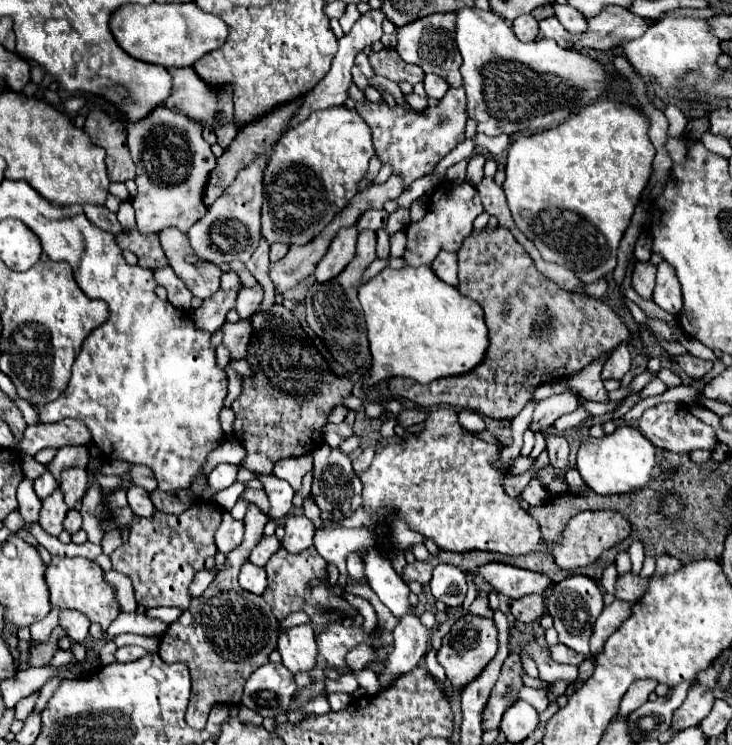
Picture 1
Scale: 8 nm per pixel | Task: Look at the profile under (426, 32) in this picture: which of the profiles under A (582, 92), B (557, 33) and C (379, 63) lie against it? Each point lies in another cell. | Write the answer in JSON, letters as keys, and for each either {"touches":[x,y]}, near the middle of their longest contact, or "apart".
{"A":{"touches":[458,50]},"B":"apart","C":{"touches":[409,62]}}

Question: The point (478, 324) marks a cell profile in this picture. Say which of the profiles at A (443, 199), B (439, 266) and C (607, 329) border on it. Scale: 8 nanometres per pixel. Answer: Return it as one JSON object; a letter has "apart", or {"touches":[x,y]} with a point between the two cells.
{"A":{"touches":[418,266]},"B":{"touches":[441,278]},"C":{"touches":[473,365]}}

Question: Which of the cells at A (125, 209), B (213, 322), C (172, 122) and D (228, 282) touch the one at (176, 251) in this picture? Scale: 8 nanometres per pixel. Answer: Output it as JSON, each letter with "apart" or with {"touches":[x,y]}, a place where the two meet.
{"A":"apart","B":{"touches":[211,295]},"C":{"touches":[172,226]},"D":{"touches":[220,281]}}

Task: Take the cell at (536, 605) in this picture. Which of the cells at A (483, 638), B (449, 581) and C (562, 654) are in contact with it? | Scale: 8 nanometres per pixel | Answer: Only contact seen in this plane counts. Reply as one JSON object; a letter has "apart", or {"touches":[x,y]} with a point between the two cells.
{"A":"apart","B":"apart","C":"apart"}

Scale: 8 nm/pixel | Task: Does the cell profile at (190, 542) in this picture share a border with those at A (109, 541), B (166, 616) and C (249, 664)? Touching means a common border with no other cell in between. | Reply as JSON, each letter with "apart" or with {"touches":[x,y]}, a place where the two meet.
{"A":{"touches":[115,549]},"B":{"touches":[166,606]},"C":{"touches":[190,605]}}

